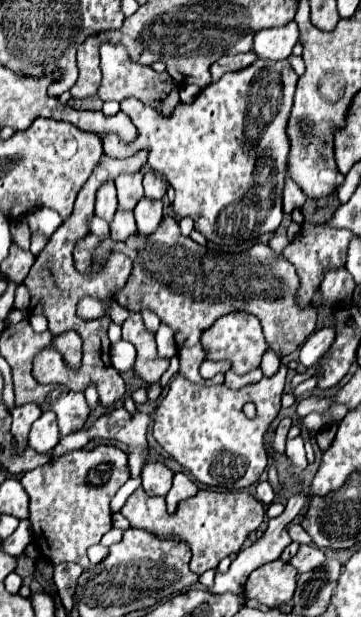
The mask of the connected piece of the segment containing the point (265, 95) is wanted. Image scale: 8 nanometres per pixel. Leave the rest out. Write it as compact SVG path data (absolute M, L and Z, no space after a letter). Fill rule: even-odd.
M256 59L250 67L226 73L220 81L210 83L198 93L192 105L180 103L170 119L144 105L140 99L122 99L120 111L130 117L138 129L138 137L126 143L116 133L102 135L104 153L108 157L124 159L140 149L148 149L148 167L164 175L176 191L176 199L172 203L174 213L178 217L192 217L196 225L194 229L200 231L206 241L216 245L236 245L256 239L262 233L274 233L282 221L282 189L286 179L286 157L290 151L286 121L292 109L296 83L298 75L290 67L288 59Z

